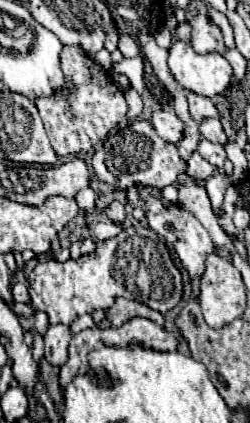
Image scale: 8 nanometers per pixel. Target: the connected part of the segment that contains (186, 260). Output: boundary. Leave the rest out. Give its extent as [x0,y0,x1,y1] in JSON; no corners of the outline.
[147,195,227,295]

